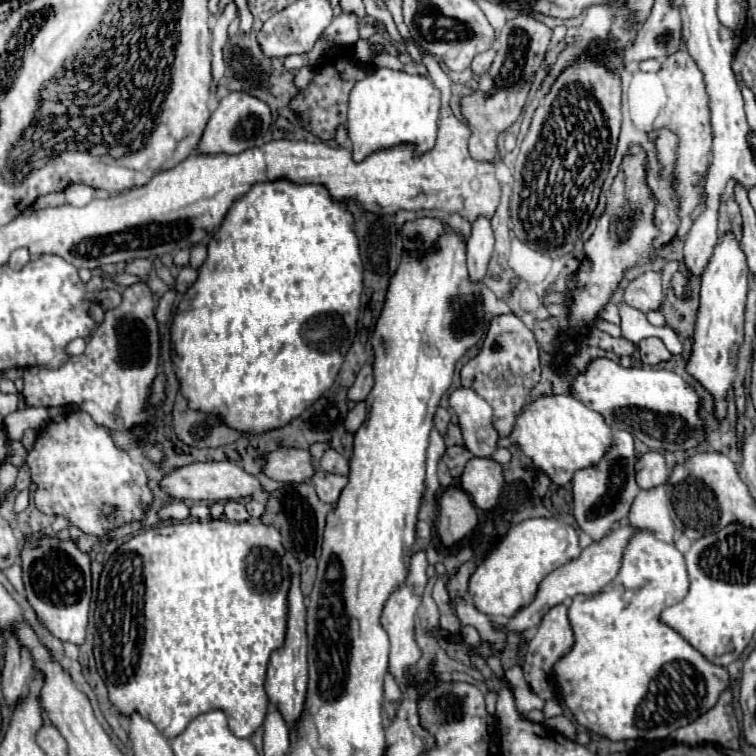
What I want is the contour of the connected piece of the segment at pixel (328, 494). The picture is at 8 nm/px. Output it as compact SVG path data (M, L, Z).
M317 471L315 477L313 477L313 483L315 483L319 499L329 503L329 505L335 505L341 491L343 491L343 487L347 485L347 477L327 473L327 471Z

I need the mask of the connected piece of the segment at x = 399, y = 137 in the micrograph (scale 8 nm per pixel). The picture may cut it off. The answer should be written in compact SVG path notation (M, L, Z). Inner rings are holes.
M377 69L371 77L359 81L351 89L347 133L353 143L353 161L363 161L367 155L391 149L397 145L415 145L415 155L427 153L435 145L441 95L429 77L409 75L403 71Z

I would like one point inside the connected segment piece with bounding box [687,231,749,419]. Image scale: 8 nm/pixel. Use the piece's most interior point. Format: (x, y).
(719, 330)

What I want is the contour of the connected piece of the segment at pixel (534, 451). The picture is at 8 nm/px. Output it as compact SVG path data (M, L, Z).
M553 395L539 397L531 405L527 405L515 423L515 429L509 437L499 439L499 447L509 447L517 443L523 453L533 461L533 465L545 471L551 481L557 485L567 485L575 471L589 469L597 465L605 453L613 447L613 431L605 423L603 415L585 407L573 395Z

